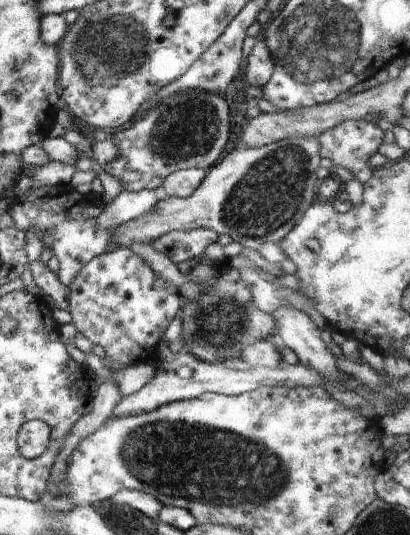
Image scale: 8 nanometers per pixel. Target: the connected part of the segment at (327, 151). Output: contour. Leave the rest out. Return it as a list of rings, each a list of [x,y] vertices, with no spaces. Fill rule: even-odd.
[[[339,121],[333,129],[327,129],[318,135],[317,143],[321,147],[319,155],[331,159],[334,167],[342,165],[351,171],[354,177],[365,184],[369,181],[372,174],[372,168],[368,164],[369,158],[378,152],[379,147],[383,143],[383,131],[377,123],[367,123],[367,121]]]

